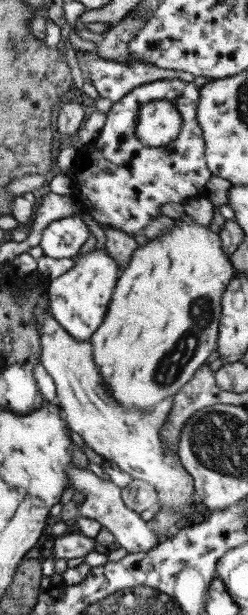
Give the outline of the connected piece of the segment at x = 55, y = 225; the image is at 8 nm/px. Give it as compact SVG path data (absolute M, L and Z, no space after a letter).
M78 215L56 219L48 223L41 232L39 247L42 255L53 259L75 259L83 242L91 236L89 229Z

